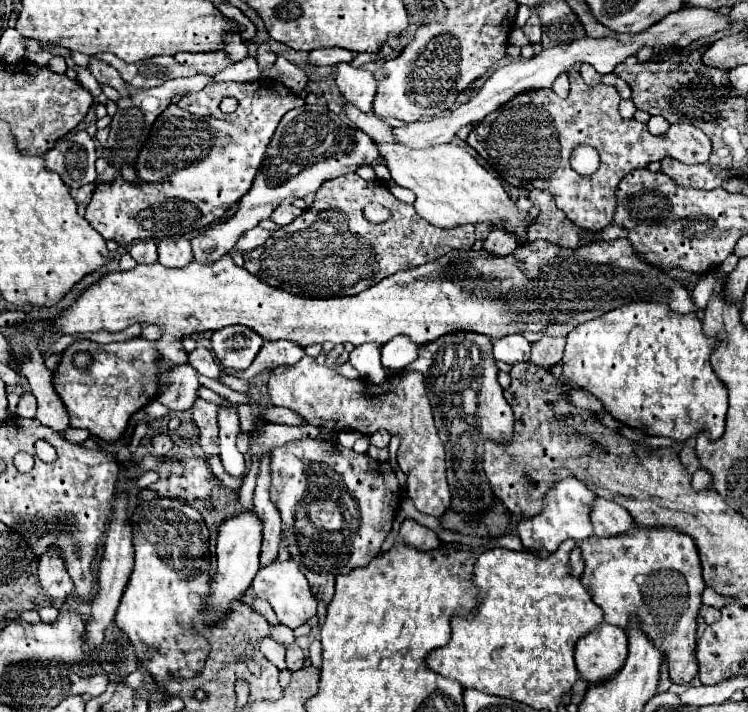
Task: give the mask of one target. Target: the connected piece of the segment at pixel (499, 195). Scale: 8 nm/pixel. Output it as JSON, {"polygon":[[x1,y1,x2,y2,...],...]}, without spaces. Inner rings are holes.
{"polygon":[[344,104,344,112,356,124,356,128,372,136,374,142,380,146,382,158,386,160,392,180,398,186,410,188,416,194,414,208,424,220,446,230,462,226,462,224,488,222,496,228,502,228,514,234,520,244,528,242,526,232,528,232,528,226,536,222,536,218,530,216,530,212,518,210,516,204,508,198,500,180,494,178,488,170,484,170,466,148,458,144,440,144,428,150,412,150,412,148,396,144,392,138,390,126,384,124,382,118,376,118,372,112,360,112,352,104]]}

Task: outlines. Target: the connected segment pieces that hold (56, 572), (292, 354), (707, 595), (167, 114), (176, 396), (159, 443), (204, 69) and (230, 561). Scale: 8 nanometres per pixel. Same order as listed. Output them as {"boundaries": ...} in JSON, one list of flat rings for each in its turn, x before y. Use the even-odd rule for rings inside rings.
{"boundaries":[[[50,546,40,556,38,578,40,578,40,586,50,596,54,608,60,608,64,600,74,592,74,582,66,570,66,562,58,546]],[[276,340,276,342,264,342,258,356,254,358,252,366,248,370,235,371,230,369,222,369,221,373,234,375,237,378,256,378,258,374,262,374,264,370,274,370,278,366,292,366,296,364,300,358,304,358,304,350,300,346,296,346,294,342,288,340]],[[706,588,704,590,704,594,702,594,702,602,704,604,708,604,708,606,712,606,712,608,724,608,726,606,726,602,728,602,728,598,724,598,724,596,720,596,720,594,716,594,712,588]],[[266,78,248,84,212,82,212,86,206,86,200,92,184,94,178,104,170,104,156,118,150,136,140,156,136,158,136,182,116,178,114,182,98,184,84,218,100,236,104,236,106,240,116,240,122,246,128,246,134,240,162,240,210,226,212,222,220,220,224,212,242,198,242,194,250,190,252,178,256,176,256,170,264,160,268,142,278,122,288,110,298,106,304,106,304,100,298,94,286,90,286,86,278,84,276,80],[224,96,232,96,238,100,238,110,234,114,220,112,220,102]],[[182,364,162,374,156,400,174,412,184,412,198,398,196,396,198,388,200,382,196,370,190,364]],[[156,434,152,438,152,448,154,448,154,454,158,454,158,456,168,456,172,446,174,446,174,442,166,434]],[[214,50,214,52,198,52,198,54,190,54,190,52,182,52,174,56,180,64,184,66,192,66,202,74,218,74,220,70,224,70,226,66,232,64,232,60,228,58,226,50]],[[240,512,228,516,220,530,218,530,218,572,212,578,212,594,208,596,208,608,206,608,206,620,218,620,228,612,228,606,238,600,246,588,252,584,256,572,258,572,258,556,260,556,260,542,262,542,262,522,254,512]]]}

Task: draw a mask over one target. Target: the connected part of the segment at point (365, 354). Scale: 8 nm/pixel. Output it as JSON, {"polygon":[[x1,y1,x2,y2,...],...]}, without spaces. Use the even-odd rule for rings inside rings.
{"polygon":[[372,344,358,346,350,352,348,362,362,374,362,378,366,378,374,384,382,384,388,380,384,368,380,364,380,346,372,346]]}

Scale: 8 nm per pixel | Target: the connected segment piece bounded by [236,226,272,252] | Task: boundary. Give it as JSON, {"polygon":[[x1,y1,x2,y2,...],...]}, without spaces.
{"polygon":[[256,226,256,228,252,228,252,230,248,230,248,232,244,232,244,234,240,236,240,240,238,240,238,244,236,244,236,250,240,250,240,252,254,250,254,248,262,246,262,244,268,240,270,234,272,234,270,230,264,230,264,228]]}

